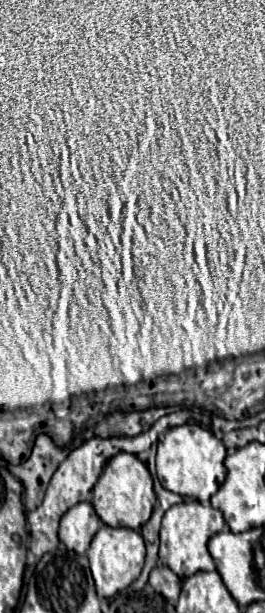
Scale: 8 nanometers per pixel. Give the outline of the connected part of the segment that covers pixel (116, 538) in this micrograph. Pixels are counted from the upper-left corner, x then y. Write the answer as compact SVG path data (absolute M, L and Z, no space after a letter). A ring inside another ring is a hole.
M102 525L88 549L90 569L92 569L92 577L96 581L98 597L112 597L114 593L126 589L134 579L138 579L142 565L144 565L144 555L146 555L144 539L138 531L126 529L126 527Z

